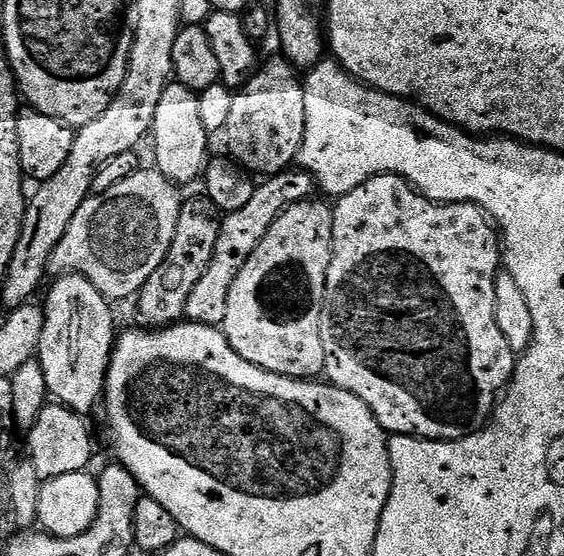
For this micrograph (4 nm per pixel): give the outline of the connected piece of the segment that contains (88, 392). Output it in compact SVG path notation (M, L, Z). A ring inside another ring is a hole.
M62 274L50 288L44 303L42 318L42 337L38 343L36 357L44 370L46 391L57 403L72 409L79 414L87 414L94 407L99 407L104 396L104 389L108 384L108 369L110 367L110 353L116 339L114 332L114 316L110 313L111 301L100 294L94 285L89 284L84 276L77 274Z

